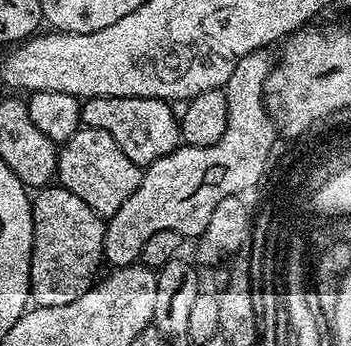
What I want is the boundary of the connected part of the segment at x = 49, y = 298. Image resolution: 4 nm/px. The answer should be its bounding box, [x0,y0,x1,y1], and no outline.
[30,183,105,307]

